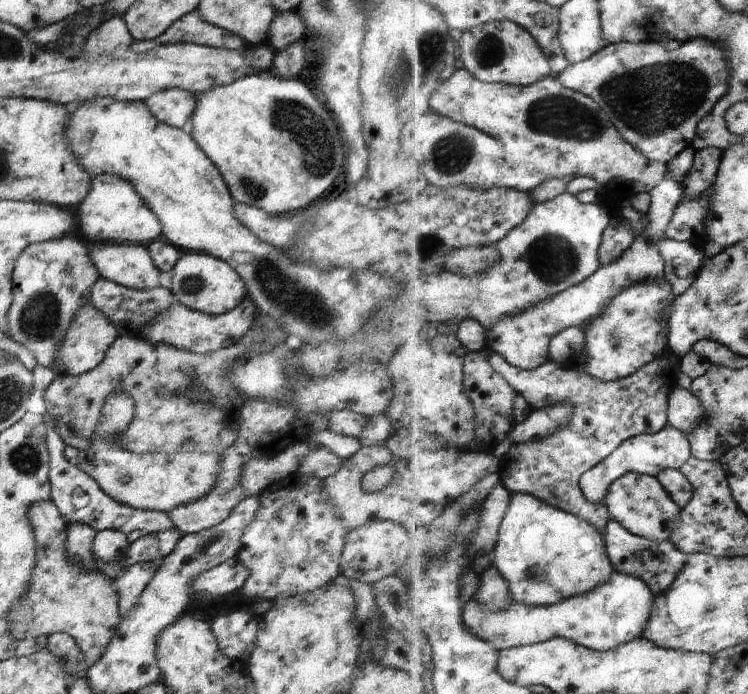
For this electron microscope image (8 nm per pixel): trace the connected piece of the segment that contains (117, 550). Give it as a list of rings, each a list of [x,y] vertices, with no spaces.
[[[118,530],[98,531],[91,549],[92,557],[102,565],[117,563],[127,553],[130,544],[126,534]]]

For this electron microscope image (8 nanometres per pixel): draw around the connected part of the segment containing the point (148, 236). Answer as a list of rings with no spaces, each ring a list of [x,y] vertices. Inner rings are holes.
[[[117,175],[94,176],[86,199],[74,210],[80,219],[81,237],[84,242],[137,243],[147,245],[162,237],[156,214],[138,195],[135,187]]]

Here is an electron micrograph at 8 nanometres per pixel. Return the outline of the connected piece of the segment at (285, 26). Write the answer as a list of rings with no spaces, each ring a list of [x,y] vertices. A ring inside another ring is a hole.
[[[296,12],[276,13],[270,24],[266,43],[274,52],[282,51],[297,43],[305,31],[306,28]]]

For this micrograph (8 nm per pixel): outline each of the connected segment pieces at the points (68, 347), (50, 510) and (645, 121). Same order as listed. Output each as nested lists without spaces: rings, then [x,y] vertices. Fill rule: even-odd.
[[[88,302],[79,312],[76,312],[63,344],[60,344],[55,359],[56,370],[60,375],[80,375],[93,370],[104,360],[108,348],[117,337],[116,328]]]
[[[51,501],[33,505],[27,516],[35,535],[36,567],[27,594],[13,603],[9,613],[9,624],[13,625],[11,633],[20,639],[68,634],[90,666],[104,653],[121,622],[114,580],[104,573],[89,571],[65,556],[68,524]]]
[[[697,37],[683,44],[680,49],[676,51],[668,51],[666,47],[660,44],[658,41],[643,41],[642,43],[612,43],[606,46],[600,53],[594,54],[589,60],[570,64],[562,73],[558,74],[557,78],[561,81],[561,84],[566,89],[590,96],[595,99],[601,108],[609,114],[612,123],[616,126],[616,129],[620,132],[620,135],[635,149],[638,150],[643,156],[652,160],[652,162],[660,162],[669,165],[680,154],[683,154],[686,150],[694,147],[696,136],[699,134],[700,124],[706,117],[710,117],[719,105],[719,102],[723,100],[731,92],[731,79],[732,64],[729,58],[729,50],[724,43],[720,43],[716,40],[705,39],[704,37]]]

